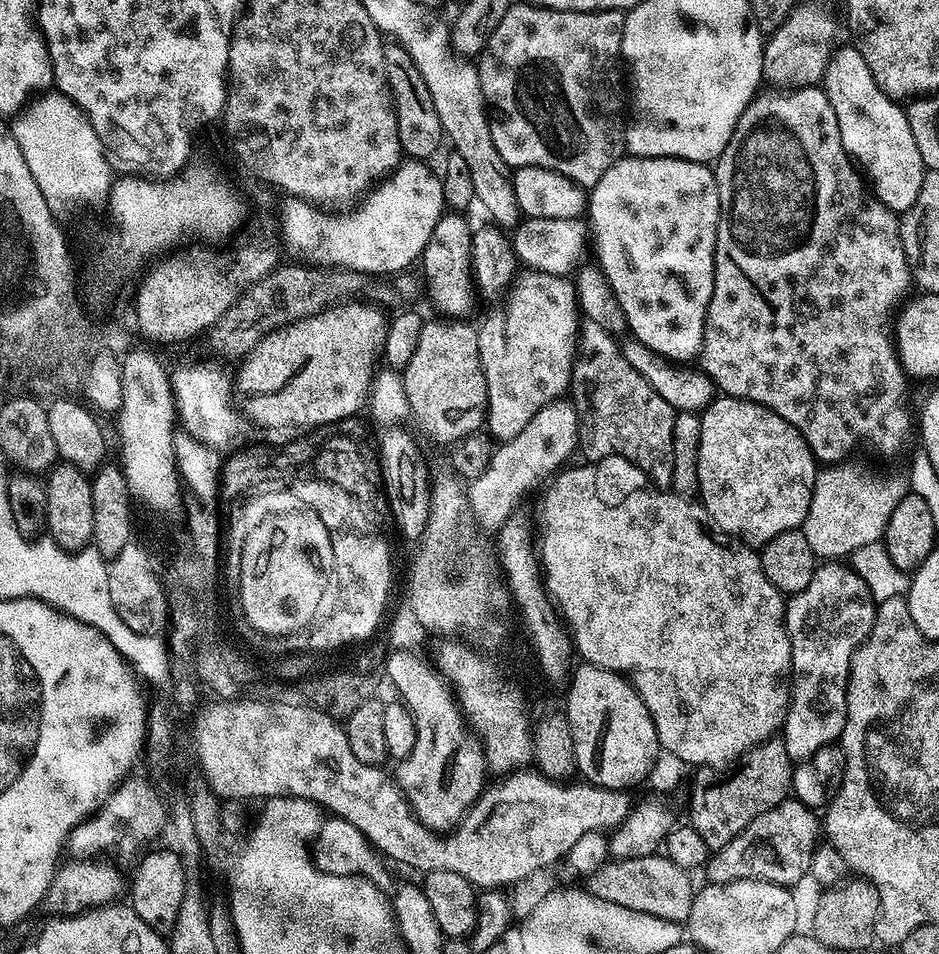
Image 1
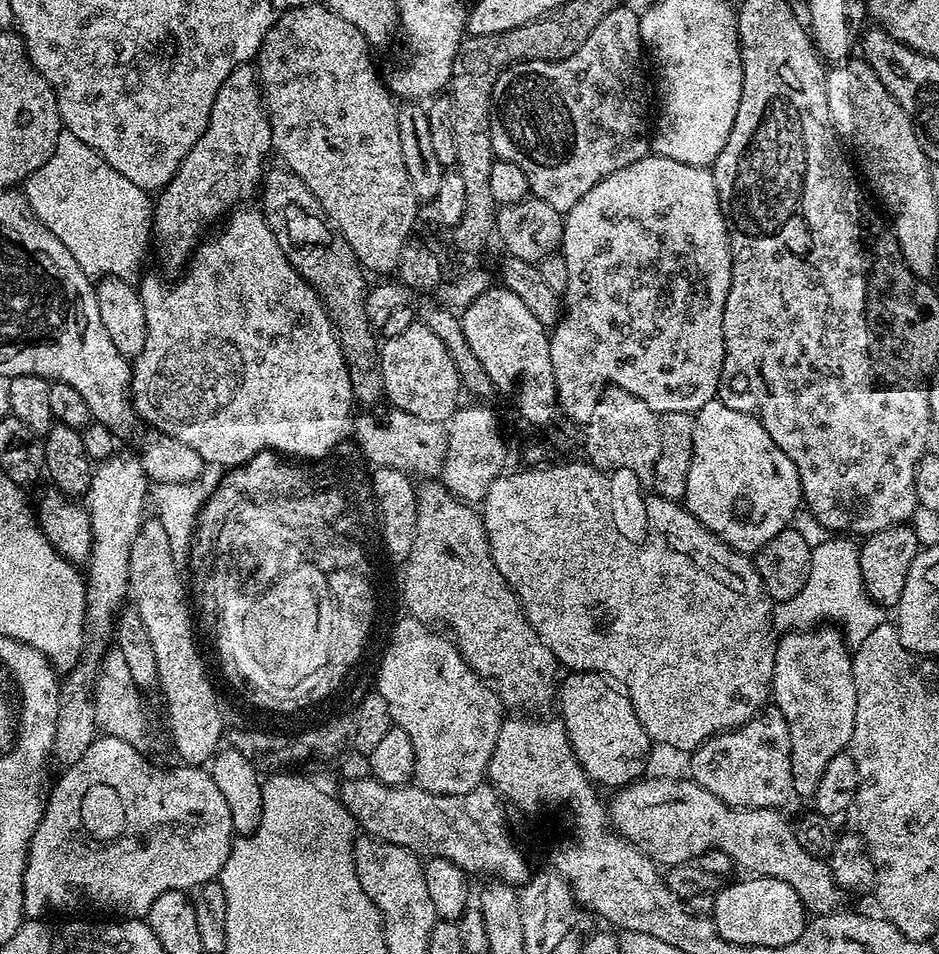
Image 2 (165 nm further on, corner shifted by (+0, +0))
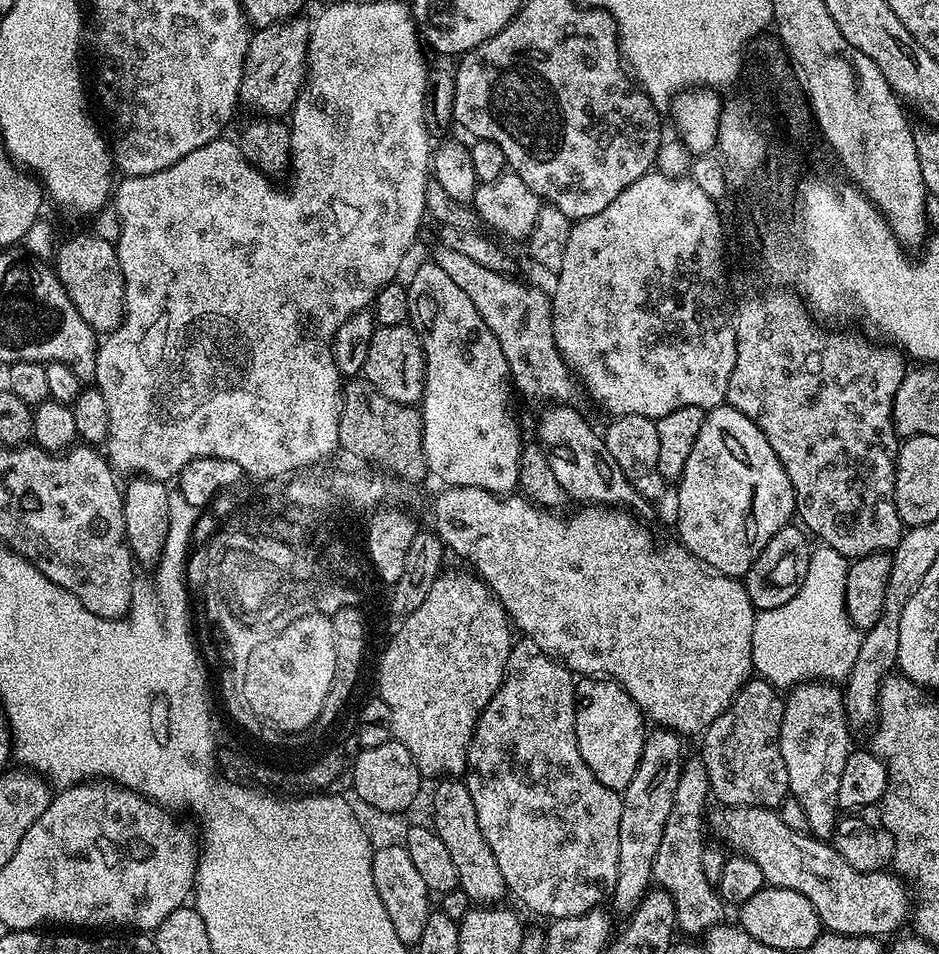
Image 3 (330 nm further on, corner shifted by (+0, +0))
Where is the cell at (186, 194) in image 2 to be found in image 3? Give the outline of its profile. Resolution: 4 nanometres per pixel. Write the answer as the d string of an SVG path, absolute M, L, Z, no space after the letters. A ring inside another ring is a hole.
M293 18L251 33L238 97L241 105L261 108L264 111L261 113L268 118L284 118L291 113L306 84L309 31L307 19Z

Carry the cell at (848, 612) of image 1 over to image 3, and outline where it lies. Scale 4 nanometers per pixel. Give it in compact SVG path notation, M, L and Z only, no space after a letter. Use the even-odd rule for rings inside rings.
M809 680L787 693L780 731L782 762L786 762L789 793L802 802L806 818L810 818L810 833L817 840L827 841L836 828L838 781L850 751L848 735L844 693L835 683Z

